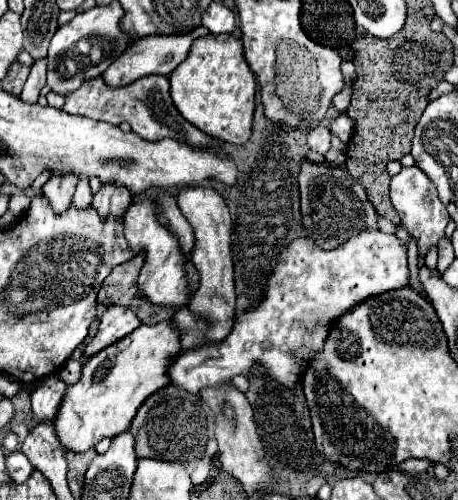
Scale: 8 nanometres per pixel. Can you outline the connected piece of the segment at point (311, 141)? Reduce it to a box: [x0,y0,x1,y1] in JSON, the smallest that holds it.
[307,125,331,155]

